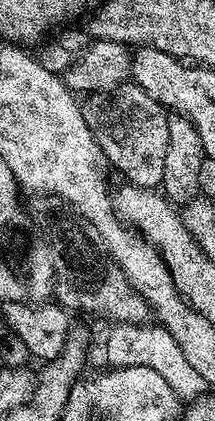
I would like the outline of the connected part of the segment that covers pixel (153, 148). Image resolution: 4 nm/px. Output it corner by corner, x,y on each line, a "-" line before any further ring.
131,81
121,82
111,90
89,93
85,98
88,99
82,102
84,119
102,148
107,165
125,174
131,185
156,190
166,172
169,111

